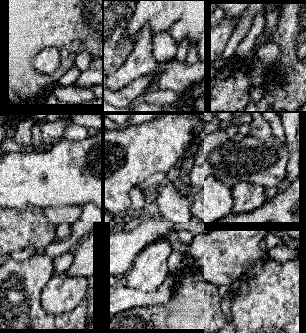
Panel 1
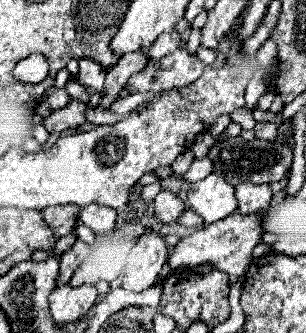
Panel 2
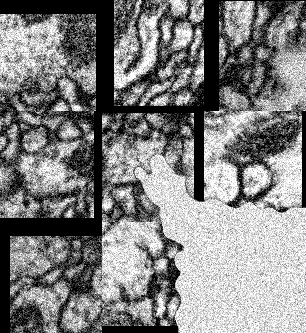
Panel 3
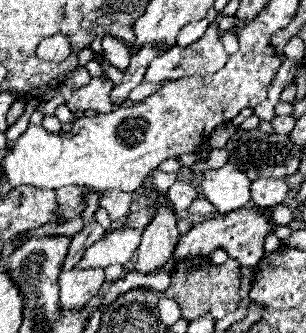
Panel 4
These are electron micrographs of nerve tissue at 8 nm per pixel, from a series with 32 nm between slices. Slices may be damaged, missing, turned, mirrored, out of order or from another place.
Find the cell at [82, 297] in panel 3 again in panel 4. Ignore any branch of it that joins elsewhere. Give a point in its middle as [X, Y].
[77, 286]

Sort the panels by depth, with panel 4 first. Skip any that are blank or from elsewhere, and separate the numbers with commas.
4, 2, 1, 3

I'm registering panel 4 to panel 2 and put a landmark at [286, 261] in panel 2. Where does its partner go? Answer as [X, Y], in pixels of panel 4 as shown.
[298, 257]

